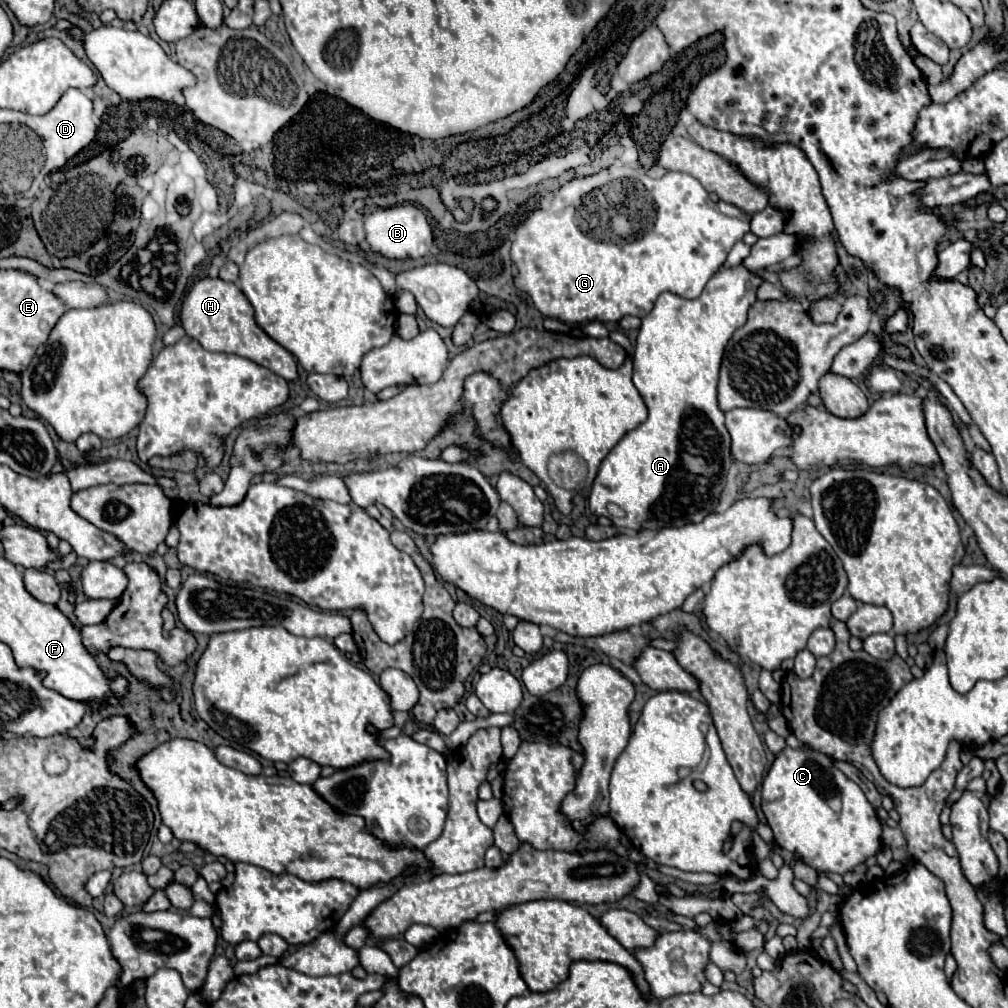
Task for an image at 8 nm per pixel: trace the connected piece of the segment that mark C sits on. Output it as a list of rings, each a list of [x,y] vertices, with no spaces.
[[[787,746],[775,756],[771,772],[767,772],[761,784],[761,808],[765,812],[767,824],[775,834],[775,842],[781,848],[797,854],[799,860],[819,872],[845,874],[865,860],[873,858],[881,848],[881,822],[875,808],[865,798],[863,790],[839,768],[835,768],[833,758],[809,746],[801,746],[797,750]]]

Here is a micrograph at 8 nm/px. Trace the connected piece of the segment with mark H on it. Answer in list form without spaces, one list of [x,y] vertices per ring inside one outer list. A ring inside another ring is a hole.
[[[209,276],[197,280],[181,306],[179,318],[185,332],[191,338],[195,338],[205,350],[249,358],[269,368],[271,372],[283,376],[289,382],[297,378],[297,364],[293,356],[257,326],[253,318],[253,306],[235,282],[225,282],[221,278],[209,278]]]

